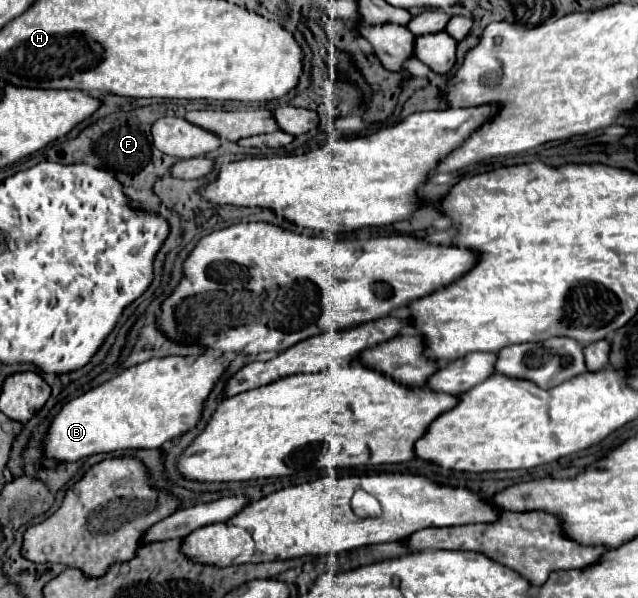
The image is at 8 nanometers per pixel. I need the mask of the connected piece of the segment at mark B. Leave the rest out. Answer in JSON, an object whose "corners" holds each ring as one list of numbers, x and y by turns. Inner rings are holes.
{"corners":[[204,352,192,366,182,356,152,358,72,398,42,438,42,454,54,462,78,462,94,454,160,448,200,420,202,402,226,370,222,356]]}

